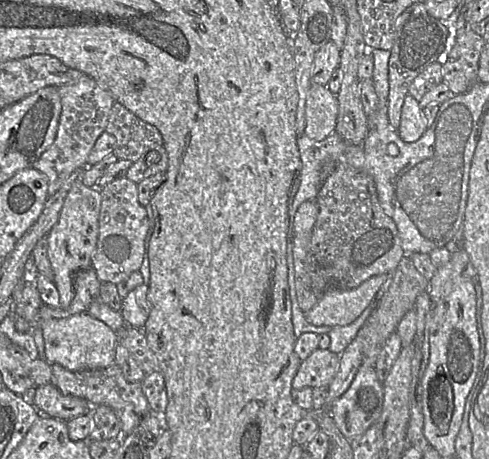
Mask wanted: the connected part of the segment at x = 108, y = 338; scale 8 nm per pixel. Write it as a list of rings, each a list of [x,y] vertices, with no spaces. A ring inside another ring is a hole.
[[[88,312],[61,319],[38,320],[44,338],[44,359],[70,371],[92,370],[115,363],[118,333]]]

